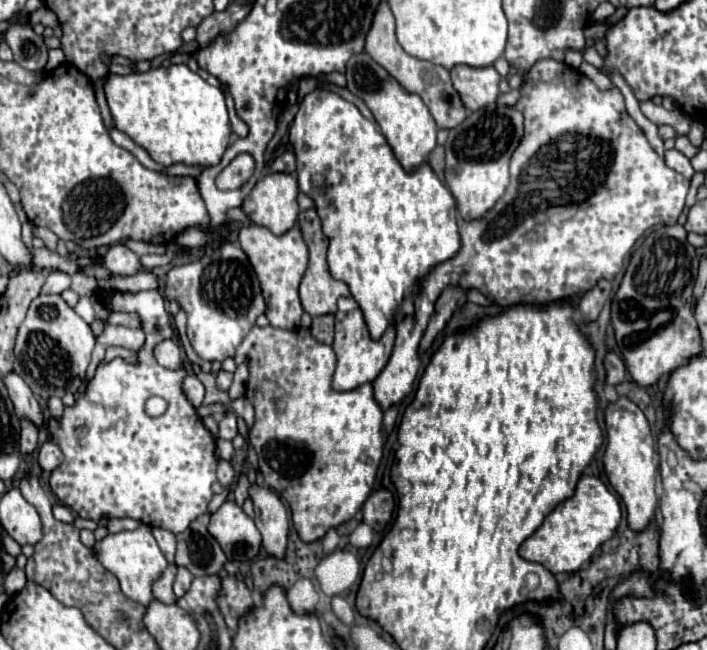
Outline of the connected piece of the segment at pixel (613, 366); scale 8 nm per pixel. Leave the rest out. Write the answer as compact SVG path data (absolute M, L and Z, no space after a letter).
M615 353L605 355L605 385L617 385L625 379L625 363Z

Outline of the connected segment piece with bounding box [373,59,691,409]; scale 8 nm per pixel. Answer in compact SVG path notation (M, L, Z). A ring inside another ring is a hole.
M543 59L539 63L535 63L523 77L523 85L521 85L521 99L517 101L515 109L519 109L523 115L525 115L525 135L519 143L519 147L515 149L513 157L511 157L511 183L505 191L505 195L495 203L495 207L491 211L485 213L483 219L473 219L473 221L465 221L465 219L457 219L457 225L459 225L459 235L461 235L461 251L457 253L457 257L437 265L427 277L425 281L421 283L421 291L419 295L415 297L415 317L405 317L403 321L397 323L397 339L395 339L395 347L393 347L393 353L391 353L391 359L389 363L385 365L385 369L379 373L379 377L373 381L373 397L375 401L379 403L381 409L389 409L393 405L399 405L411 391L413 391L413 383L415 383L415 377L417 377L417 371L419 371L419 339L421 335L425 333L425 327L427 327L427 321L429 317L433 315L433 307L435 307L435 301L437 297L451 285L457 285L461 287L465 293L471 291L471 289L477 289L481 291L487 299L493 299L497 301L499 305L505 305L505 307L515 307L515 305L547 305L547 303L555 303L555 301L565 301L565 299L571 299L575 297L577 293L583 295L585 291L593 289L601 279L609 279L613 281L613 277L623 269L623 261L625 257L629 255L631 247L635 245L635 241L653 225L673 225L677 223L677 217L679 213L683 211L685 207L685 197L687 197L687 191L689 191L689 185L691 181L687 177L683 177L681 173L669 169L663 161L661 155L657 155L657 151L649 145L647 137L643 135L643 131L637 127L637 123L627 115L625 111L625 101L619 93L619 89L613 89L613 91L599 91L595 87L595 83L581 75L579 71L573 71L571 67L567 67L565 63L559 63L559 61L553 61L553 59Z

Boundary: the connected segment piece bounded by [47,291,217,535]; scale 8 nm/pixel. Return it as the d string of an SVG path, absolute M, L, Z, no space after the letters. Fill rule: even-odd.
M115 291L115 293L105 295L103 301L105 301L105 305L107 305L109 309L113 309L113 311L137 311L137 313L141 315L141 319L143 319L143 331L145 331L145 335L147 335L147 341L145 341L145 347L143 347L141 351L137 351L137 355L139 355L139 365L127 365L123 359L113 359L111 363L97 367L95 377L89 381L85 393L77 397L75 405L65 407L65 411L63 411L63 415L61 415L59 419L49 417L49 421L47 421L49 439L51 439L53 443L57 443L57 445L61 447L63 455L65 455L65 461L51 473L49 483L51 483L53 493L59 497L59 501L61 501L65 507L69 507L73 513L77 513L79 517L83 517L83 519L91 519L91 521L97 521L97 523L99 523L101 519L131 517L131 519L137 519L137 521L141 521L141 523L145 523L145 525L149 525L149 527L161 527L161 529L167 529L167 531L171 531L171 533L177 535L177 533L185 531L185 529L189 527L189 523L191 523L193 519L197 519L199 515L203 515L203 513L207 511L207 507L209 507L209 501L211 501L211 497L213 497L211 485L217 481L217 475L213 475L213 473L215 473L215 467L217 467L215 441L213 441L211 433L205 429L205 425L203 425L201 417L197 415L195 407L187 401L187 397L185 397L185 393L183 393L183 389L181 389L181 381L183 381L183 377L187 375L185 369L181 367L179 371L169 371L169 369L161 367L161 365L155 361L155 357L153 357L153 347L155 347L159 341L163 341L163 339L173 339L173 337L175 337L173 319L171 319L171 315L165 311L165 299L163 299L163 295L161 295L159 291L139 291L139 293L135 293L135 295ZM151 395L161 395L161 397L169 403L167 411L165 411L161 417L155 417L155 419L153 419L153 417L147 417L145 411L143 411L145 401L147 401Z

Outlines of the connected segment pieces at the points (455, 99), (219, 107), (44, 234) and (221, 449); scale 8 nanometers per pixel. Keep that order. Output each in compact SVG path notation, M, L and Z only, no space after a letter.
M383 1L379 5L377 13L375 13L371 31L367 35L365 53L371 59L377 59L377 63L381 67L385 67L389 71L389 75L393 75L393 79L397 79L401 83L401 87L405 87L405 91L421 95L423 103L429 107L429 113L433 115L433 119L437 123L437 129L453 129L453 127L457 127L457 125L461 125L465 121L467 111L465 111L465 105L461 103L461 97L457 95L457 91L455 91L455 87L451 83L449 71L445 67L437 67L437 65L433 65L429 61L419 61L417 57L407 55L401 49L401 45L397 43L395 19L391 15L391 9L389 9L387 1Z
M187 65L155 67L147 73L131 75L111 73L105 83L105 95L115 127L165 167L173 163L213 167L231 143L233 131L223 91L209 85Z
M35 227L35 235L43 239L43 243L45 243L45 247L47 247L47 249L51 249L51 251L55 251L55 249L57 249L59 237L57 237L53 231L49 231L47 227Z
M217 439L217 455L219 455L221 459L227 459L227 461L231 461L231 459L233 459L233 455L235 455L235 449L233 449L231 441Z

